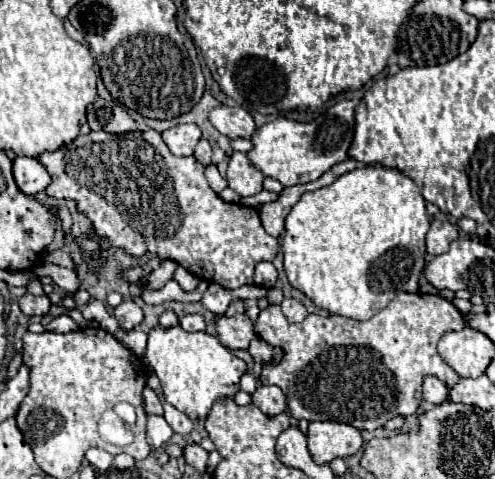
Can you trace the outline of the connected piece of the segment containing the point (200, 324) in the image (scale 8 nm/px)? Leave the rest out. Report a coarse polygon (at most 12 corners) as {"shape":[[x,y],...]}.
{"shape":[[188,314],[180,326],[188,332],[206,330],[202,314]]}

